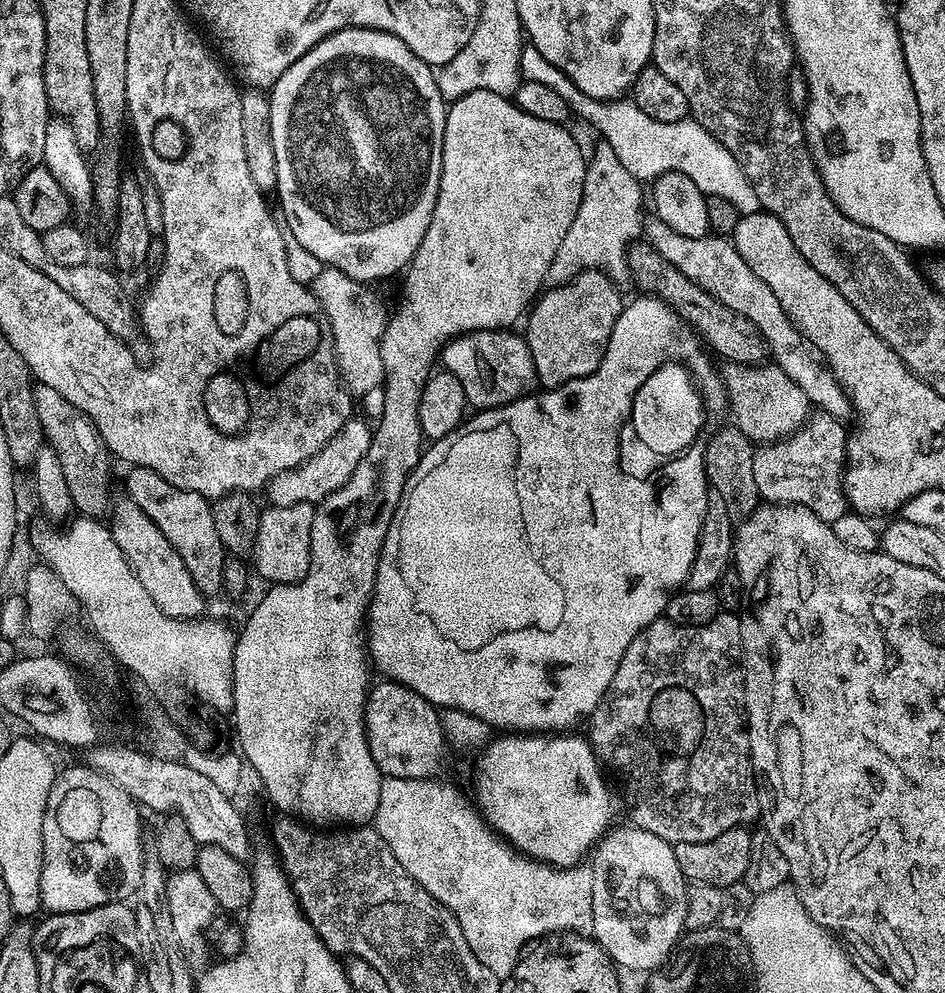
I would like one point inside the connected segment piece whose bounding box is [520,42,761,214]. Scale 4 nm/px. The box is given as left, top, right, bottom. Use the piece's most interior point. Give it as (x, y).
(648, 149)

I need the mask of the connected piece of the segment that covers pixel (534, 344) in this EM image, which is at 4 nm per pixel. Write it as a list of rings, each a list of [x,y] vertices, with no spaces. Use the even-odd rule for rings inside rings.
[[[598,270],[584,272],[548,291],[533,303],[526,316],[528,349],[534,358],[539,387],[544,390],[590,376],[594,370],[598,370],[606,354],[614,322],[618,322],[625,306],[615,283]]]

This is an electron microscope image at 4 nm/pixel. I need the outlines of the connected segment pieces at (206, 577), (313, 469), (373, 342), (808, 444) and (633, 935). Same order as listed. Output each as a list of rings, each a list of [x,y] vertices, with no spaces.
[[[129,467],[127,497],[142,510],[166,534],[166,539],[174,550],[178,550],[182,562],[186,562],[186,570],[190,570],[190,578],[194,578],[194,586],[205,598],[217,595],[222,589],[222,566],[225,556],[222,538],[218,538],[218,530],[214,527],[214,514],[208,497],[194,494],[190,490],[182,490],[182,486],[174,486],[174,482],[166,482],[162,474],[149,468]]]
[[[349,418],[342,426],[342,430],[338,430],[338,434],[334,434],[334,438],[330,438],[326,446],[322,446],[322,450],[318,450],[318,454],[272,477],[266,485],[267,503],[271,506],[317,505],[330,494],[334,494],[334,490],[350,482],[350,474],[358,470],[358,462],[362,462],[362,458],[366,458],[366,450],[370,450],[373,434],[373,429],[367,419],[356,419]]]
[[[324,266],[319,270],[321,272],[310,280],[310,287],[330,322],[340,378],[353,397],[362,396],[361,413],[375,422],[382,416],[385,405],[385,390],[381,386],[384,383],[384,367],[380,339],[384,325],[388,323],[389,309],[384,309],[383,302],[368,289],[371,287],[365,281],[350,278],[350,274],[342,274],[342,270],[337,268]]]
[[[816,410],[791,436],[757,447],[754,454],[754,482],[760,491],[761,501],[769,504],[801,504],[831,525],[842,518],[842,514],[849,511],[843,489],[849,433],[844,423],[843,419]]]
[[[613,827],[595,845],[594,855],[591,857],[593,860],[590,861],[594,874],[594,906],[590,932],[596,943],[604,947],[613,964],[621,969],[629,968],[632,972],[651,974],[668,961],[668,957],[685,935],[689,881],[685,880],[682,870],[678,870],[678,858],[674,858],[673,845],[658,838],[658,834],[650,834],[650,830],[627,827]]]

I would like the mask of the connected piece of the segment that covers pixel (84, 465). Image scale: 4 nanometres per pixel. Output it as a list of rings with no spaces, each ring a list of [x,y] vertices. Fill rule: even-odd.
[[[37,383],[33,394],[47,447],[52,448],[54,454],[58,454],[58,462],[62,462],[73,509],[84,518],[103,517],[103,512],[109,511],[108,495],[112,492],[112,476],[108,473],[110,453],[104,445],[104,439],[98,434],[92,419],[82,410],[78,410],[74,402],[69,402],[63,394],[58,394],[58,390]]]

